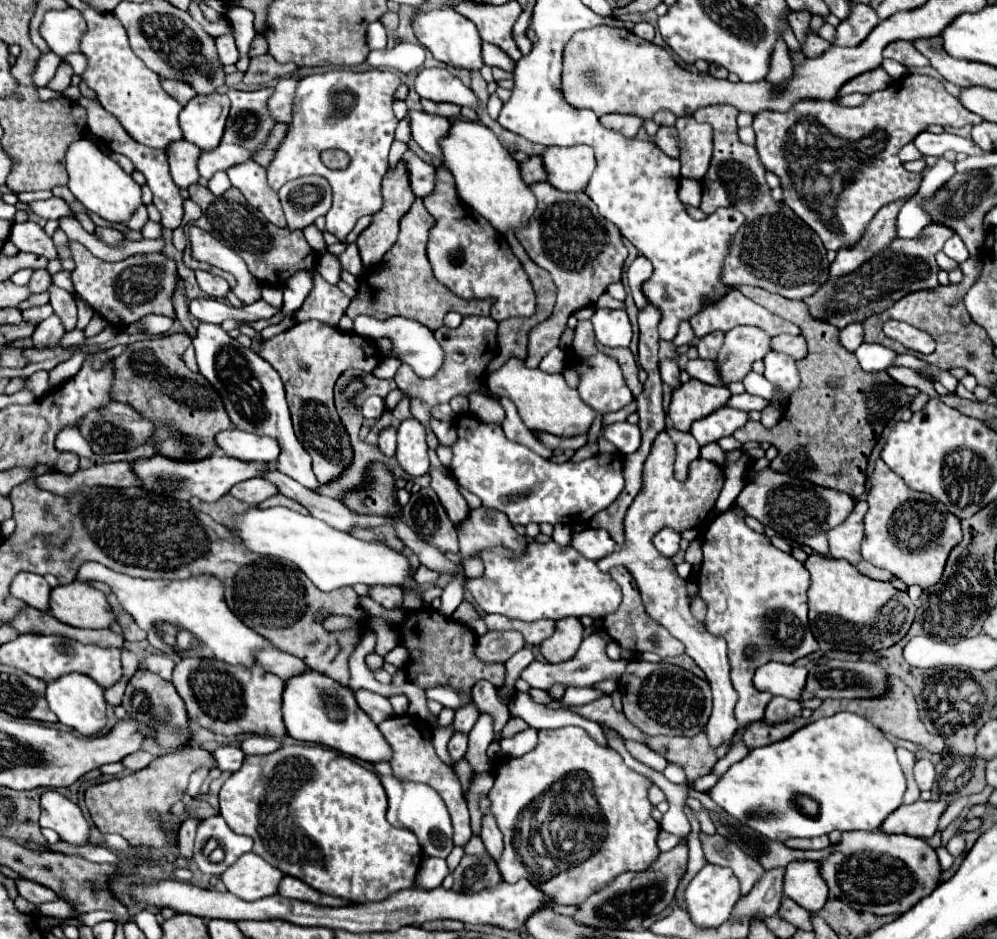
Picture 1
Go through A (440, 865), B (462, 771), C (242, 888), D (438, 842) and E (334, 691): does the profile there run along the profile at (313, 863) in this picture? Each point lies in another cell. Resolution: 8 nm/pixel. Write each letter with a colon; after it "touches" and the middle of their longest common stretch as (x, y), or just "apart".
A: touches (417, 871)
B: apart
C: touches (268, 862)
D: touches (391, 823)
E: touches (324, 746)

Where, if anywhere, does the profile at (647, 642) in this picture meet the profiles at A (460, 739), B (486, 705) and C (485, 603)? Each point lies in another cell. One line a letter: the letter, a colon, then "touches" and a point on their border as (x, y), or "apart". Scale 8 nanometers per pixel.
A: apart
B: apart
C: touches (620, 591)

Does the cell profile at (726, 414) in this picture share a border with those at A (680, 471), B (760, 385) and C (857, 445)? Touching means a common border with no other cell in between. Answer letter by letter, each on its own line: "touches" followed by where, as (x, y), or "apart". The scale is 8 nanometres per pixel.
A: touches (695, 439)
B: apart
C: touches (740, 428)

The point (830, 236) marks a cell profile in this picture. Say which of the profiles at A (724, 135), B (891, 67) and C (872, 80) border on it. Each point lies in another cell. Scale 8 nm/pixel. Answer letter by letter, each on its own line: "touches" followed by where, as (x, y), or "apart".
A: touches (811, 228)
B: touches (900, 76)
C: touches (881, 89)

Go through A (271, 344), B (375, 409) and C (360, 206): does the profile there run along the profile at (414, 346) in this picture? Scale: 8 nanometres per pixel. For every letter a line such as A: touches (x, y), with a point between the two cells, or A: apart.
A: touches (364, 336)
B: apart
C: apart

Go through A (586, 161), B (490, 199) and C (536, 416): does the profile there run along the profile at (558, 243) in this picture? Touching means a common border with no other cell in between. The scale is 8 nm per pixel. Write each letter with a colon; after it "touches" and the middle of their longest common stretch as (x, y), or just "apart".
A: touches (562, 190)
B: touches (533, 211)
C: touches (528, 366)

